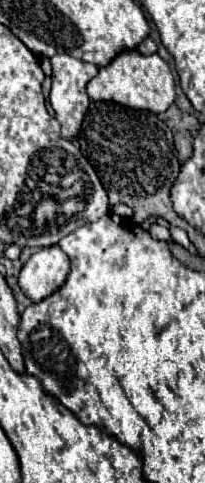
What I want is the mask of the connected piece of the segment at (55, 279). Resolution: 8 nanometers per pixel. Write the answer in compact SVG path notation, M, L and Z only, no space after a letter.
M58 245L44 247L42 251L34 253L22 267L18 283L24 295L38 303L40 299L46 299L48 295L52 295L52 291L58 291L64 285L64 279L68 279L68 271L68 255L64 255Z

